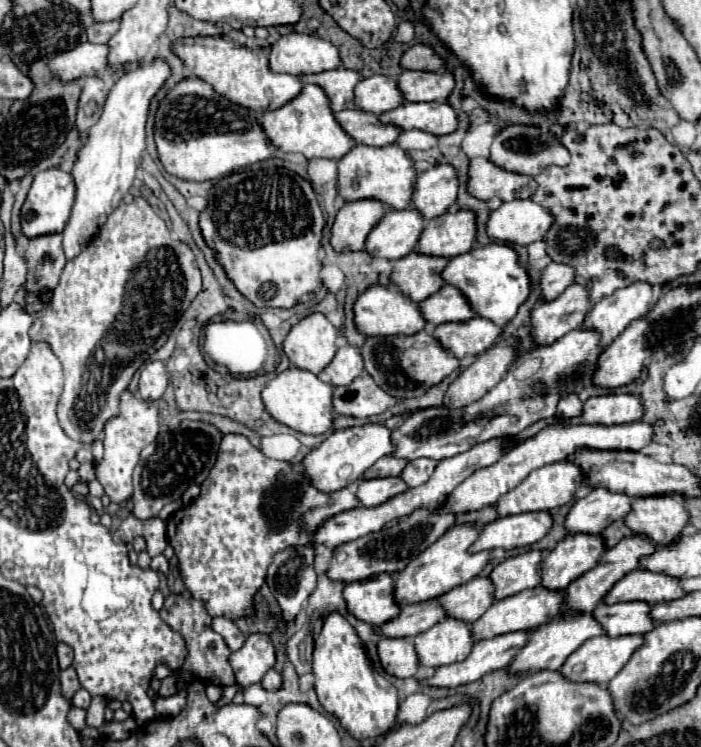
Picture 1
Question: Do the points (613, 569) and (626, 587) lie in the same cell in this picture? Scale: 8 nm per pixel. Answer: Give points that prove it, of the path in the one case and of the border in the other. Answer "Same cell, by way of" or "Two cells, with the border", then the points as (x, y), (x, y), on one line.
Two cells, with the border (602, 603), (603, 598), (607, 597), (611, 588), (621, 578), (627, 577), (627, 574), (630, 574), (633, 570), (638, 570), (640, 567)

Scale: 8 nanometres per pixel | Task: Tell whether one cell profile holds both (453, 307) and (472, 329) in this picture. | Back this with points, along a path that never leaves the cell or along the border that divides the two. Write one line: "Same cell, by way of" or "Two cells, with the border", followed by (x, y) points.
Two cells, with the border (433, 327), (439, 324), (444, 324), (445, 322), (466, 322), (468, 319), (475, 318), (475, 316), (478, 315)

